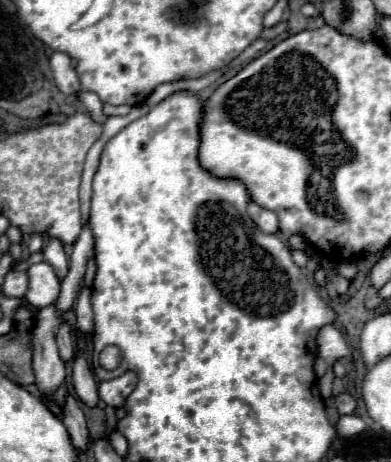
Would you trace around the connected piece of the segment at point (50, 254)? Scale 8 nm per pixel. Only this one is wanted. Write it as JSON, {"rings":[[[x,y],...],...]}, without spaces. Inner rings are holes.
{"rings":[[[52,238],[42,254],[44,254],[44,260],[54,268],[56,276],[62,280],[66,276],[66,272],[68,272],[68,258],[64,254],[64,248],[62,248],[60,240]]]}

